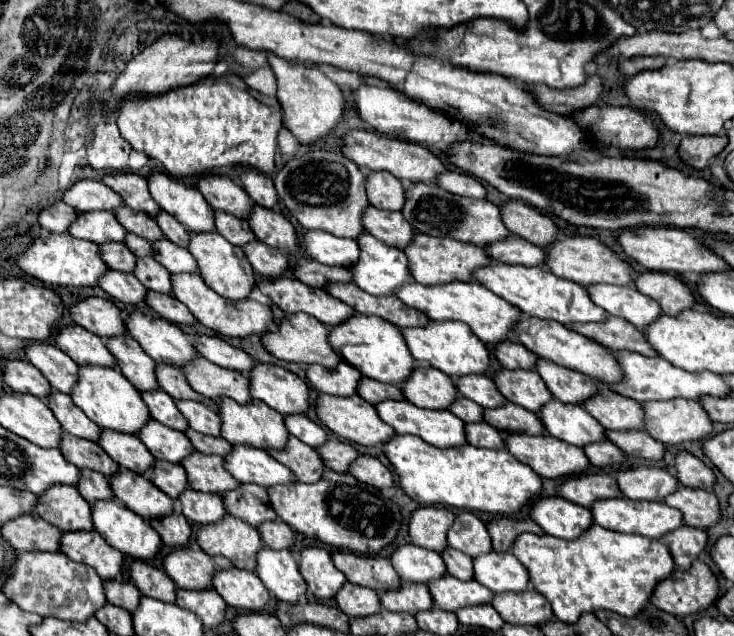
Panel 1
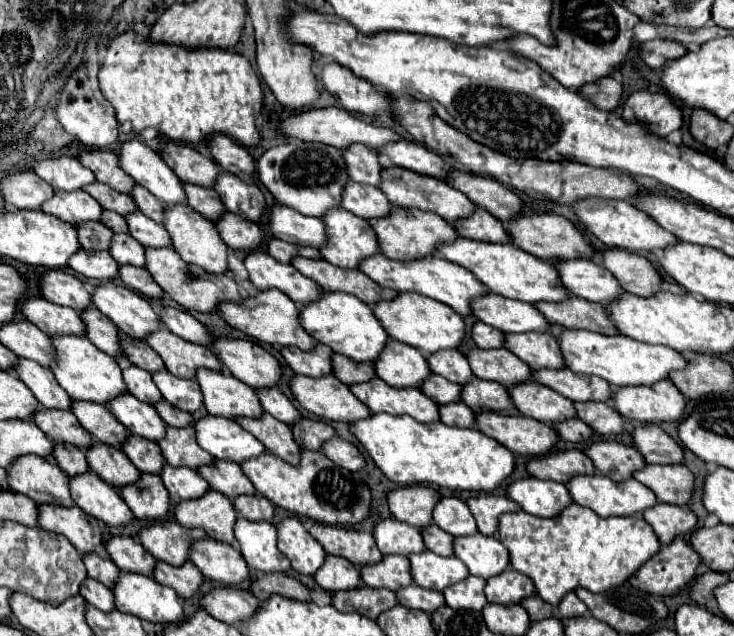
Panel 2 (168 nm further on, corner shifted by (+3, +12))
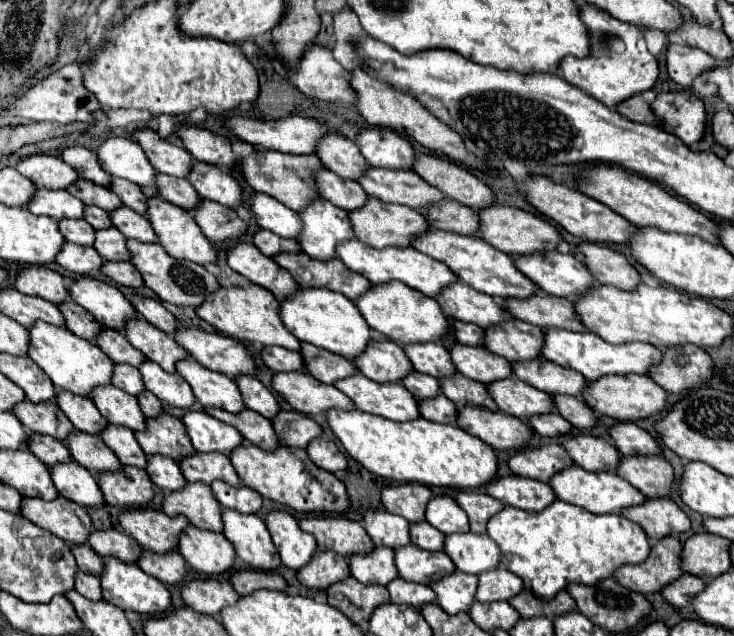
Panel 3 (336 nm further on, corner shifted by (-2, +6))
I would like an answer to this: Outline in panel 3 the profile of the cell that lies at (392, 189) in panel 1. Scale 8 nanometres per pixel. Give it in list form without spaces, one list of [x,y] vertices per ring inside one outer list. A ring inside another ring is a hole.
[[[327,134],[325,138],[321,138],[315,148],[315,156],[327,170],[351,180],[357,180],[359,174],[369,168],[355,142],[347,140],[341,134]]]

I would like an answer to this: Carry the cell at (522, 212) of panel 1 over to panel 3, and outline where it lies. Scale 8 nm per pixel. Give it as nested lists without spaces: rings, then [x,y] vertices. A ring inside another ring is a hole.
[[[417,154],[411,166],[427,184],[441,190],[447,198],[457,200],[469,208],[485,208],[493,204],[493,192],[471,172],[449,162],[447,158]]]

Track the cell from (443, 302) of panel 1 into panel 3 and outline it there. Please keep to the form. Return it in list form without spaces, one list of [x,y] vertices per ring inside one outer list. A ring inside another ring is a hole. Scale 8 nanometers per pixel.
[[[349,240],[349,242],[339,242],[335,246],[335,252],[337,252],[337,258],[353,272],[365,276],[371,284],[381,284],[381,282],[389,282],[389,280],[399,280],[399,282],[405,282],[407,286],[423,292],[425,296],[435,296],[439,294],[439,290],[451,282],[455,282],[455,274],[451,274],[451,270],[447,270],[447,266],[443,266],[441,262],[437,260],[431,260],[427,258],[425,254],[417,252],[415,248],[407,246],[407,248],[383,248],[383,250],[377,250],[377,248],[371,248],[371,246],[365,246],[363,242],[359,240]]]

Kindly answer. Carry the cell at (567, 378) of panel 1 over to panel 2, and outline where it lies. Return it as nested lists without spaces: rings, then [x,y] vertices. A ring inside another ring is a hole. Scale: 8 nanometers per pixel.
[[[506,334],[506,348],[514,352],[532,370],[564,370],[564,356],[560,352],[558,340],[550,334]]]

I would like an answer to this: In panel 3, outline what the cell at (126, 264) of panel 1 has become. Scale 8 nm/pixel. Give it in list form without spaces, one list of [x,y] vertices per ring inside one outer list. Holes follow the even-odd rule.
[[[65,218],[65,220],[59,222],[59,230],[65,236],[65,240],[69,240],[73,244],[91,246],[93,240],[95,240],[95,230],[85,220],[67,220]]]

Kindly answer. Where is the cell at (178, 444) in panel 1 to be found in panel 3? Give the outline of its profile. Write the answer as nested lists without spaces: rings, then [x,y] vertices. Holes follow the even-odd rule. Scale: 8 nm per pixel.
[[[95,386],[91,390],[91,400],[99,408],[101,416],[111,424],[121,424],[131,430],[143,430],[145,416],[135,402],[135,396],[119,390],[115,386]]]

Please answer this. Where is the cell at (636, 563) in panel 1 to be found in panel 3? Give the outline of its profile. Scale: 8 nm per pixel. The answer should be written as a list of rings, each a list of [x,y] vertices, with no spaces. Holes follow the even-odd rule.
[[[555,500],[539,512],[525,512],[513,506],[505,506],[487,522],[487,534],[501,550],[499,566],[517,574],[523,580],[525,588],[531,588],[531,592],[537,598],[543,598],[543,602],[555,598],[555,594],[567,588],[567,584],[571,582],[595,584],[599,578],[613,576],[615,568],[623,564],[639,564],[647,558],[651,550],[647,536],[643,534],[643,528],[639,524],[623,518],[621,514],[591,514],[561,500]]]

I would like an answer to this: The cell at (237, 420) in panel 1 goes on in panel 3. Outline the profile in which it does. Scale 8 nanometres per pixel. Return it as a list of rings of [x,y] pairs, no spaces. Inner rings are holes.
[[[193,358],[179,360],[175,364],[177,372],[189,382],[195,398],[203,406],[213,406],[227,410],[231,414],[243,410],[243,400],[239,394],[239,388],[231,378],[227,378],[221,372],[211,372],[205,366],[199,366]]]

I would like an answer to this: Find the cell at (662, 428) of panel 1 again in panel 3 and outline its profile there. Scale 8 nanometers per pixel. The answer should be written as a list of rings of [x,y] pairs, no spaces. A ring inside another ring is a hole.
[[[625,374],[625,376],[603,376],[595,382],[589,382],[581,392],[585,404],[599,414],[611,416],[615,420],[631,422],[639,418],[647,418],[659,414],[667,408],[667,394],[661,386],[651,382],[651,378],[643,374]]]

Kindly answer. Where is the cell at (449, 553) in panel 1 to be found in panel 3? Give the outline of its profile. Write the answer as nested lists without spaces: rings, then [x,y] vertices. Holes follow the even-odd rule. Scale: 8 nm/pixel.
[[[417,522],[409,526],[409,534],[411,534],[411,542],[423,550],[443,550],[443,534],[439,530],[435,530],[431,524],[427,522]]]

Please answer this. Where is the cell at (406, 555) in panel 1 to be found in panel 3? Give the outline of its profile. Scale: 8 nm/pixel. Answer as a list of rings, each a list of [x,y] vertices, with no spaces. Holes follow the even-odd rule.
[[[367,510],[363,514],[365,530],[377,546],[407,546],[409,544],[409,522],[391,512]]]

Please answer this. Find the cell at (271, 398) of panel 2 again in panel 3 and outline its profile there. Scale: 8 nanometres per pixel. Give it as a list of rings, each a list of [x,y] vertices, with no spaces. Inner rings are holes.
[[[241,374],[239,378],[235,378],[237,388],[241,392],[241,398],[245,402],[245,406],[249,410],[259,412],[265,418],[273,418],[279,412],[279,404],[273,398],[273,394],[251,374]]]

